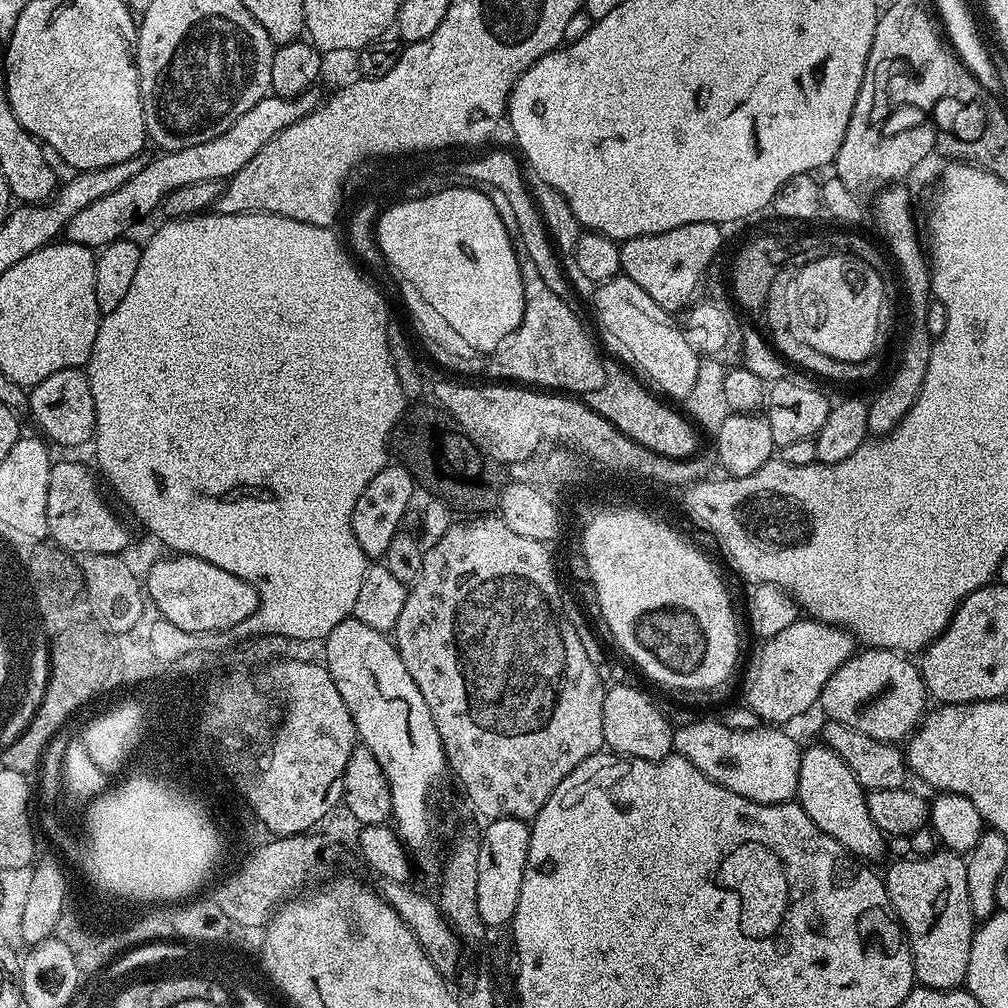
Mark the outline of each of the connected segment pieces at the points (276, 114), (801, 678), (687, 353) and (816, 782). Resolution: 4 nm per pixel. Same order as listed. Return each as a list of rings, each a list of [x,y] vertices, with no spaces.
[[[309,90],[300,96],[278,96],[269,94],[261,98],[230,130],[218,134],[218,138],[210,138],[210,142],[198,142],[198,146],[186,146],[186,150],[174,150],[160,154],[157,160],[149,159],[144,165],[142,174],[134,174],[126,186],[114,190],[114,194],[106,194],[106,198],[98,198],[98,202],[90,202],[86,210],[78,210],[68,223],[66,240],[69,244],[81,244],[93,250],[105,248],[115,240],[121,239],[124,232],[135,220],[148,216],[163,205],[164,199],[178,186],[190,186],[190,182],[210,182],[231,180],[270,138],[282,134],[286,126],[294,126],[306,114],[316,109],[318,97],[315,91]]]
[[[797,618],[786,630],[760,645],[760,653],[744,676],[742,700],[761,721],[772,726],[787,725],[787,720],[796,720],[803,712],[815,709],[830,674],[858,651],[858,641],[852,633],[811,618]]]
[[[626,275],[615,276],[607,280],[605,284],[595,285],[594,297],[596,296],[596,320],[600,323],[598,336],[603,347],[620,364],[627,366],[640,380],[647,382],[661,397],[673,396],[678,402],[684,402],[695,386],[698,372],[702,361],[700,352],[692,348],[685,336],[685,329],[678,323],[673,313],[666,311],[638,282],[630,282]]]
[[[816,742],[813,748],[805,747],[800,753],[795,799],[810,822],[814,822],[818,830],[830,834],[830,838],[842,845],[845,852],[851,852],[864,862],[873,862],[880,855],[885,855],[886,837],[874,818],[870,818],[865,788],[858,778],[854,778],[850,766],[846,766],[842,758],[822,742]]]

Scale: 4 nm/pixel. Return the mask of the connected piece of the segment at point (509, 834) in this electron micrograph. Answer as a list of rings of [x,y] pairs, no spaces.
[[[498,818],[489,820],[483,825],[484,833],[478,836],[478,914],[482,914],[482,922],[489,929],[511,925],[514,914],[518,910],[518,894],[522,894],[522,874],[526,870],[526,854],[528,853],[529,825],[523,820],[514,818]]]

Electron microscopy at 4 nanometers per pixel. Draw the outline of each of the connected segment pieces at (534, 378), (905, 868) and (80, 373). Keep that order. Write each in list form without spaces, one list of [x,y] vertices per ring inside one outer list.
[[[532,268],[532,276],[528,276],[528,293],[524,295],[524,321],[511,332],[505,340],[487,357],[488,372],[496,382],[519,382],[536,390],[559,390],[564,394],[573,394],[577,389],[595,388],[601,382],[600,364],[592,352],[592,344],[585,339],[580,330],[578,316],[572,320],[572,312],[540,284],[540,276],[536,276],[536,268]]]
[[[937,850],[929,856],[893,859],[888,873],[883,873],[884,889],[888,891],[896,917],[904,927],[908,947],[912,950],[912,975],[919,987],[951,990],[961,987],[968,979],[974,917],[970,910],[970,893],[966,890],[964,861],[965,857],[959,852]]]
[[[67,368],[58,370],[58,374],[50,374],[50,378],[42,378],[42,382],[31,385],[26,396],[26,408],[32,411],[37,426],[41,428],[39,431],[53,445],[56,443],[64,448],[76,448],[95,437],[94,394],[90,394],[87,371]]]

